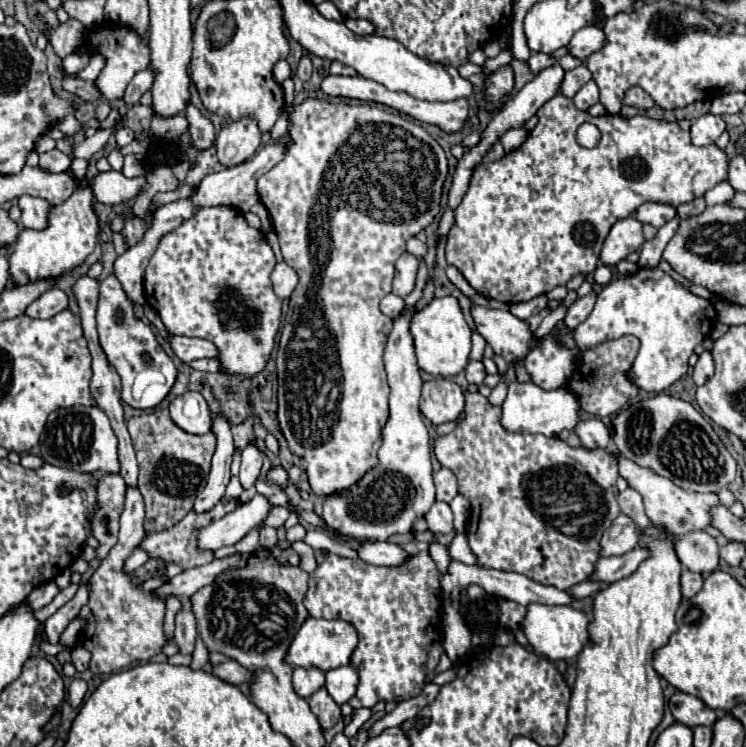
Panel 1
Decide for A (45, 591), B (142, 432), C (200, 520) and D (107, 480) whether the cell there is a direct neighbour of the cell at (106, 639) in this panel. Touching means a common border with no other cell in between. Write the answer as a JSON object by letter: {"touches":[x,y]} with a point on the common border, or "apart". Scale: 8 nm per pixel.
{"A":"apart","B":{"touches":[143,507]},"C":{"touches":[141,539]},"D":{"touches":[119,523]}}

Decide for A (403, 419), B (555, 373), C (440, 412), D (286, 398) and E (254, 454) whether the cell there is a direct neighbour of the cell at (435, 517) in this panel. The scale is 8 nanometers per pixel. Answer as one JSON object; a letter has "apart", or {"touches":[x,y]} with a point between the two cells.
{"A":{"touches":[430,507]},"B":"apart","C":"apart","D":"apart","E":"apart"}

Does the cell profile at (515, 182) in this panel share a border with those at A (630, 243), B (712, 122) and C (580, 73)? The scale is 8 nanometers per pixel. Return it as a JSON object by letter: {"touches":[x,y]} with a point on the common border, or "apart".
{"A":{"touches":[608,233]},"B":{"touches":[695,144]},"C":{"touches":[565,95]}}

